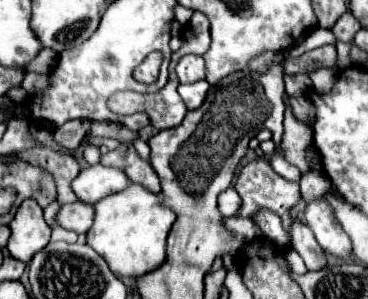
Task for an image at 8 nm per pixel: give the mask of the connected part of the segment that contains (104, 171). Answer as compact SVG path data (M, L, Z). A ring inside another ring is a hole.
M92 165L92 167L84 167L78 173L78 177L72 181L72 189L80 201L96 203L106 195L126 189L128 183L130 179L122 169Z

